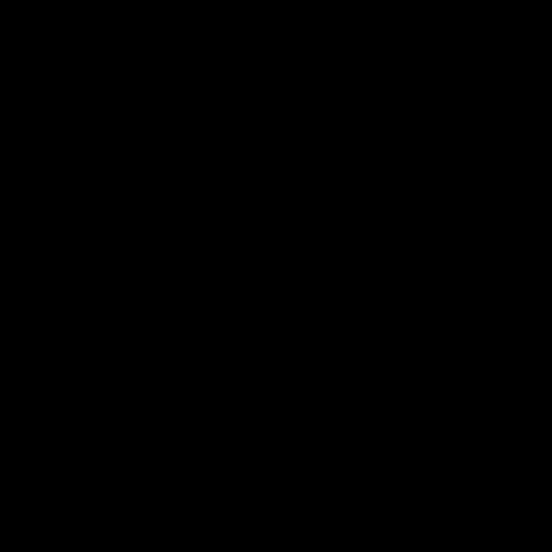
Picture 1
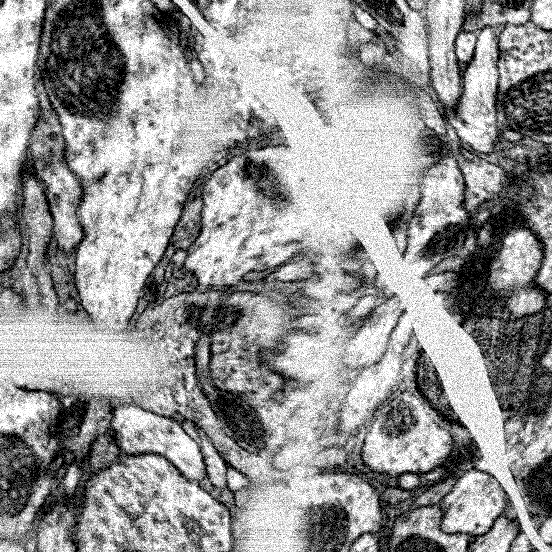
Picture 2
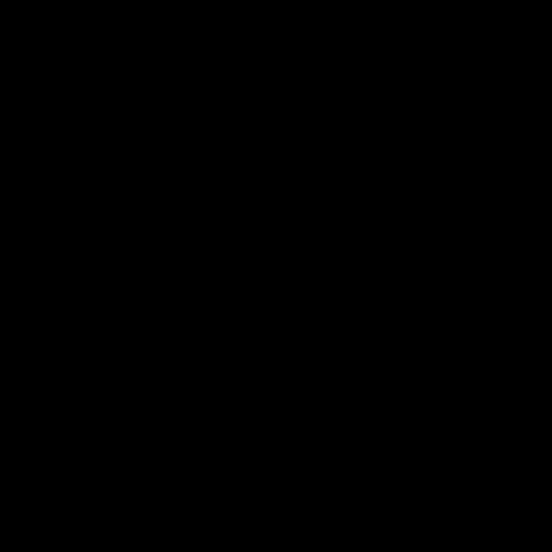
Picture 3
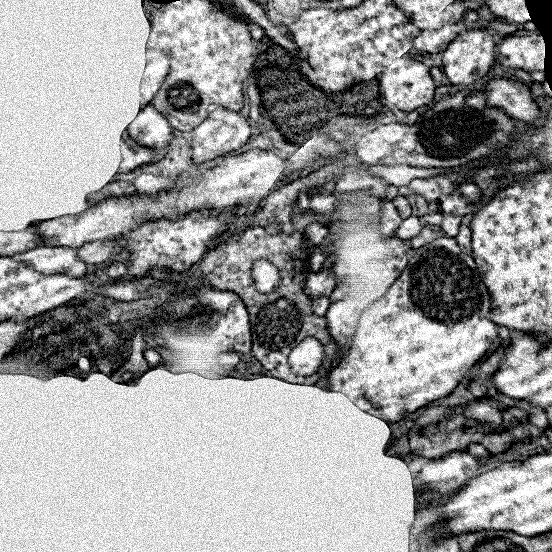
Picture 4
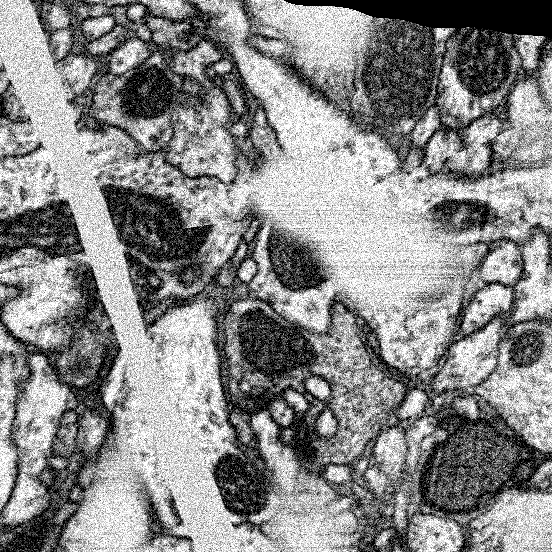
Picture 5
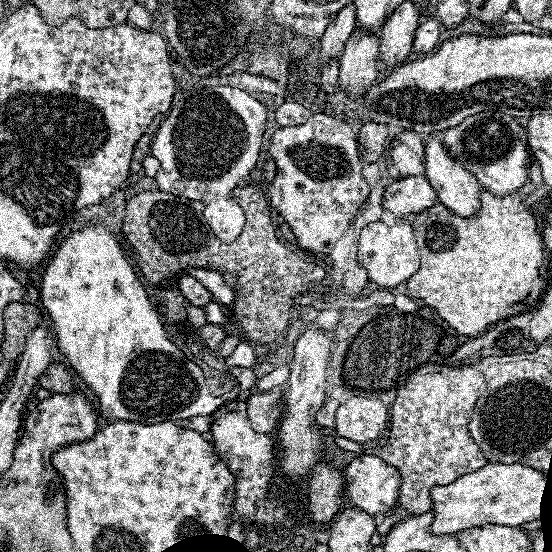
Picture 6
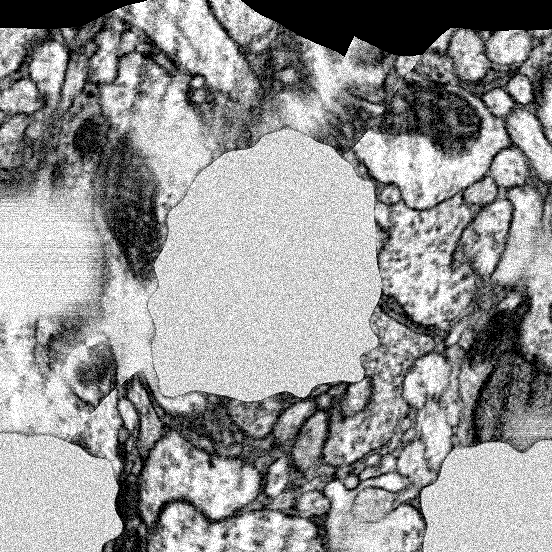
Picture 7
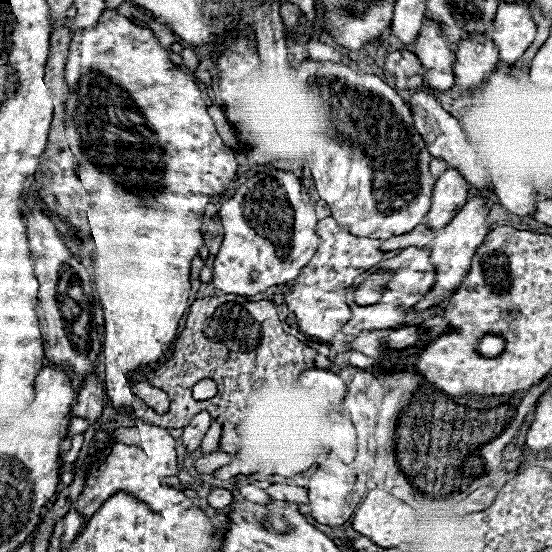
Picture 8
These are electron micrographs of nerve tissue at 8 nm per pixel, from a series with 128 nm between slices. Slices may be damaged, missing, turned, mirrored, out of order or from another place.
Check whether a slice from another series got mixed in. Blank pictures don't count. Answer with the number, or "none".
none

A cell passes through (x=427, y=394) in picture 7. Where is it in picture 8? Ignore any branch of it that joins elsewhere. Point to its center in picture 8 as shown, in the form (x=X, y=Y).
(x=317, y=389)

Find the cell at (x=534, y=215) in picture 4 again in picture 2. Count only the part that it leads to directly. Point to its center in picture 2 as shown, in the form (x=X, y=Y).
(x=156, y=545)

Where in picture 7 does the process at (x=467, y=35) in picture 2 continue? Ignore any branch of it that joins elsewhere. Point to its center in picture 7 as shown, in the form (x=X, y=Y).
(x=520, y=88)

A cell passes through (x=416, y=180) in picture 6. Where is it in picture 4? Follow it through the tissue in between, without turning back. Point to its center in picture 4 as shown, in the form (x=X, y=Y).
(x=147, y=125)

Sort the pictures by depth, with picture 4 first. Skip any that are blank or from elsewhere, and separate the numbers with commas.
4, 6, 5, 7, 8, 2

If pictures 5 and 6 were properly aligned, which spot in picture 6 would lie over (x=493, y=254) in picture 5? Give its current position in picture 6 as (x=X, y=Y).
(x=393, y=139)

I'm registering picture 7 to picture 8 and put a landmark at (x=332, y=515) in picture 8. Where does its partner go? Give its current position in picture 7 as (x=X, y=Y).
(x=415, y=483)

